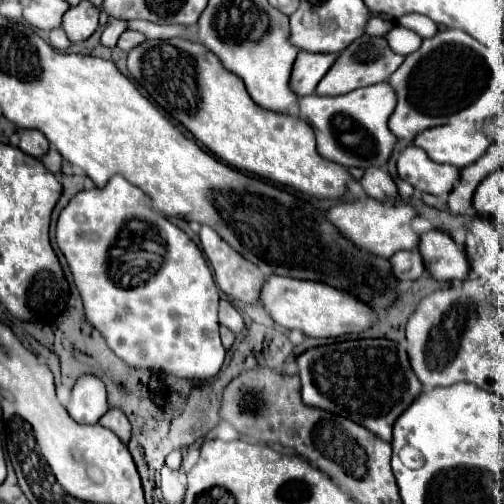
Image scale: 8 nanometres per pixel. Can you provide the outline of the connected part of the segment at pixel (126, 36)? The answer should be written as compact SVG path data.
M126 31L126 33L122 33L120 35L120 41L116 43L120 49L124 49L124 51L130 51L132 47L136 47L136 45L140 45L142 41L146 41L146 37L140 33L140 31Z

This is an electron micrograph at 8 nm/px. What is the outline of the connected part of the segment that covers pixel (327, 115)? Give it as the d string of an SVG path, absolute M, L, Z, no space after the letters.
M384 81L372 87L362 87L340 97L320 97L306 95L300 97L300 119L316 129L318 153L344 167L366 169L370 165L382 167L392 155L396 137L388 129L388 117L396 107L396 93Z

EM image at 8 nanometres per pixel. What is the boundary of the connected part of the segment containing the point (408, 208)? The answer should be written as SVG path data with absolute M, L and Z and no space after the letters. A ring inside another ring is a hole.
M362 199L352 203L338 203L328 211L328 219L360 249L366 249L374 255L390 259L392 253L400 249L416 249L418 247L418 233L412 229L412 219L416 217L416 207L404 203L404 201L388 201L380 203L376 199Z

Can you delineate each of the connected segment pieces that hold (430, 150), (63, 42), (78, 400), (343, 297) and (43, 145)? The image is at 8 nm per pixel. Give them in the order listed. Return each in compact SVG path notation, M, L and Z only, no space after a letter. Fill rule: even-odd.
M471 107L468 109L462 109L458 111L456 115L450 117L450 121L440 127L432 127L432 129L426 129L424 133L420 133L414 141L412 141L416 147L422 147L428 157L436 163L448 163L448 165L456 165L456 167L468 167L472 163L476 163L484 153L486 149L490 147L492 139L482 131L482 129L476 129L476 125L472 123ZM460 118L468 118L466 121L459 121Z
M58 27L58 29L54 29L54 31L50 31L48 33L48 39L50 39L50 45L52 47L56 47L56 49L68 49L72 43L68 43L68 39L66 39L66 33Z
M94 375L80 377L72 389L66 409L76 423L98 423L98 419L108 411L104 383Z
M270 275L260 291L260 303L268 315L286 329L298 329L308 337L340 337L360 333L372 325L368 305L330 285L314 281L296 281L292 277Z
M18 129L18 137L20 137L18 147L24 153L34 151L32 157L36 159L40 159L48 151L48 139L42 133L38 133L38 129Z

